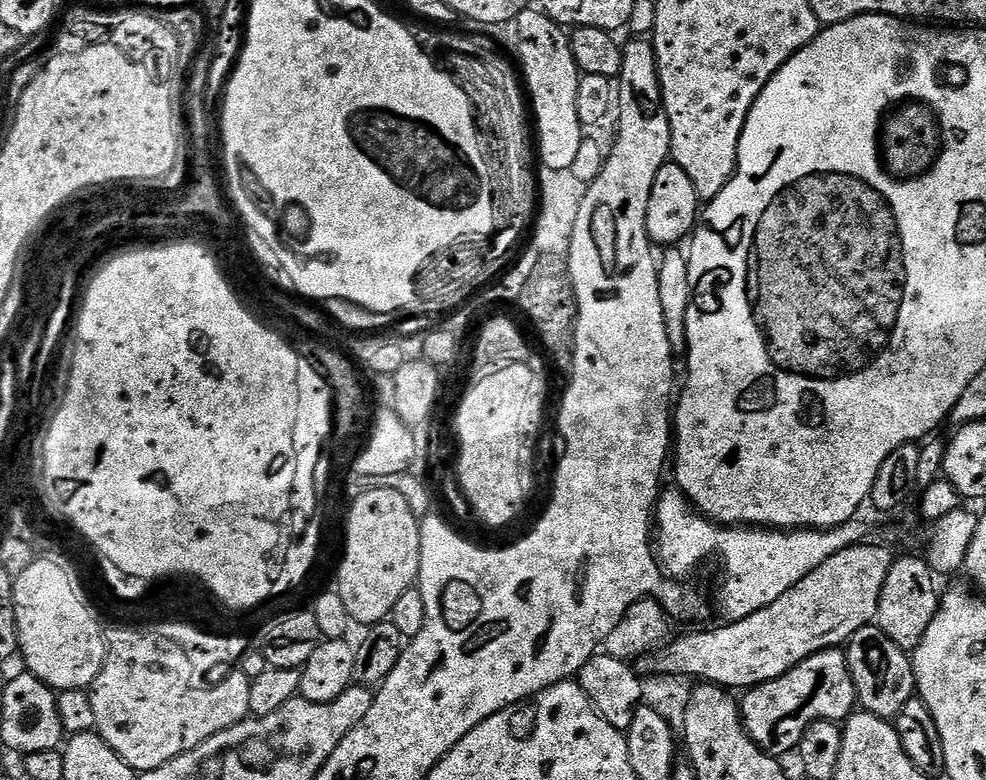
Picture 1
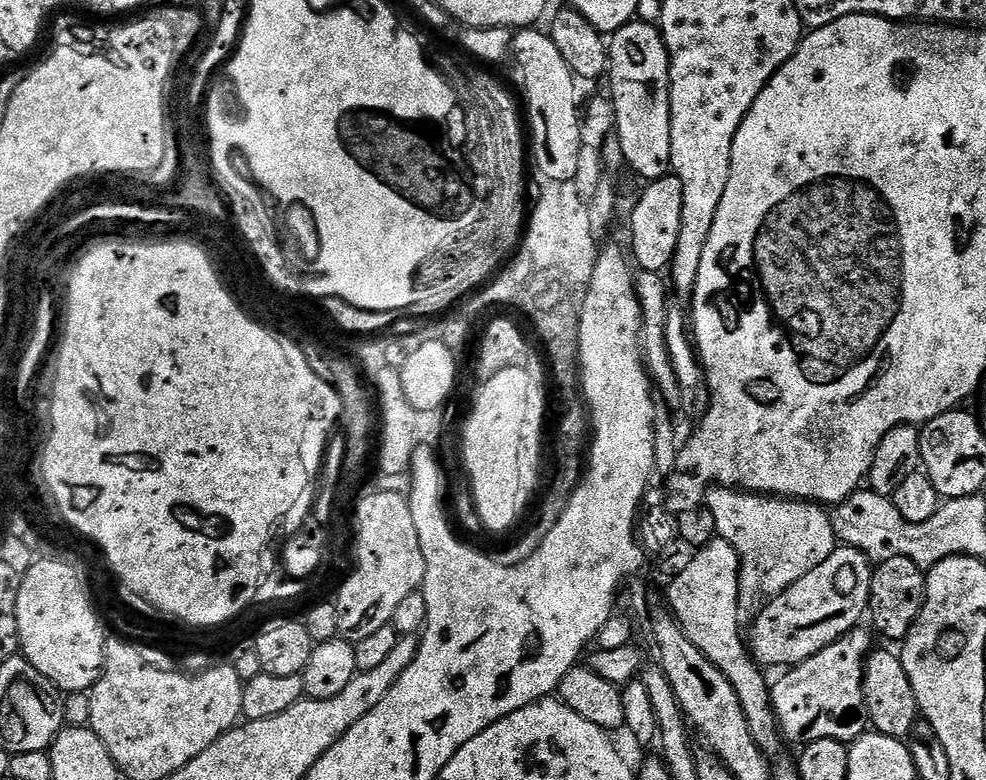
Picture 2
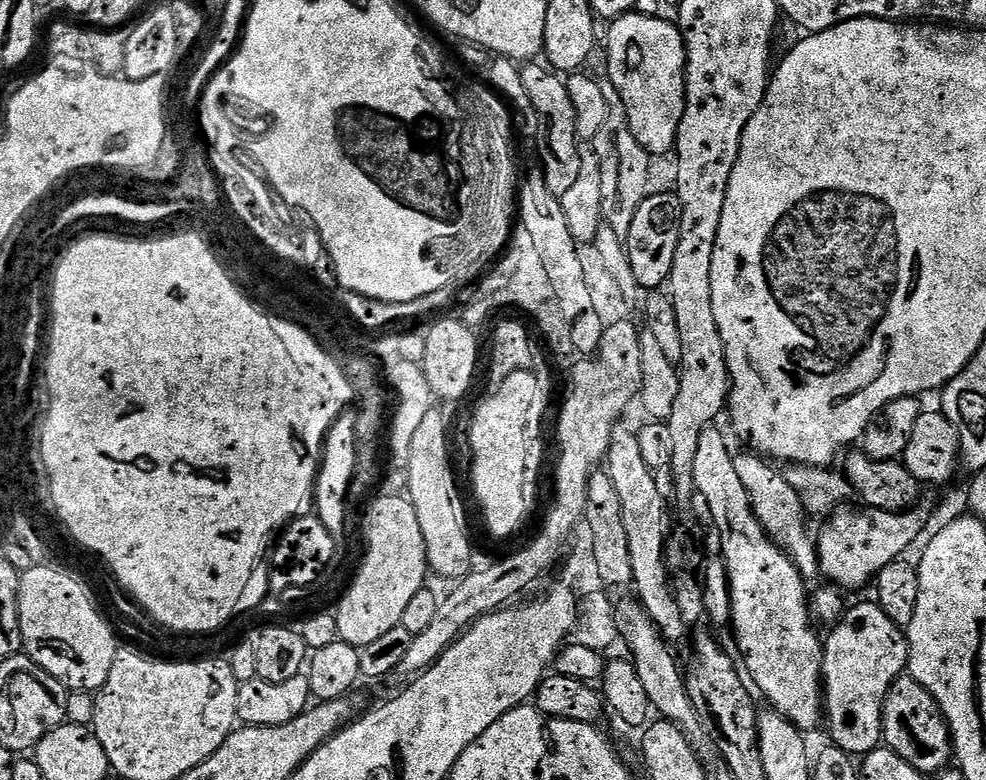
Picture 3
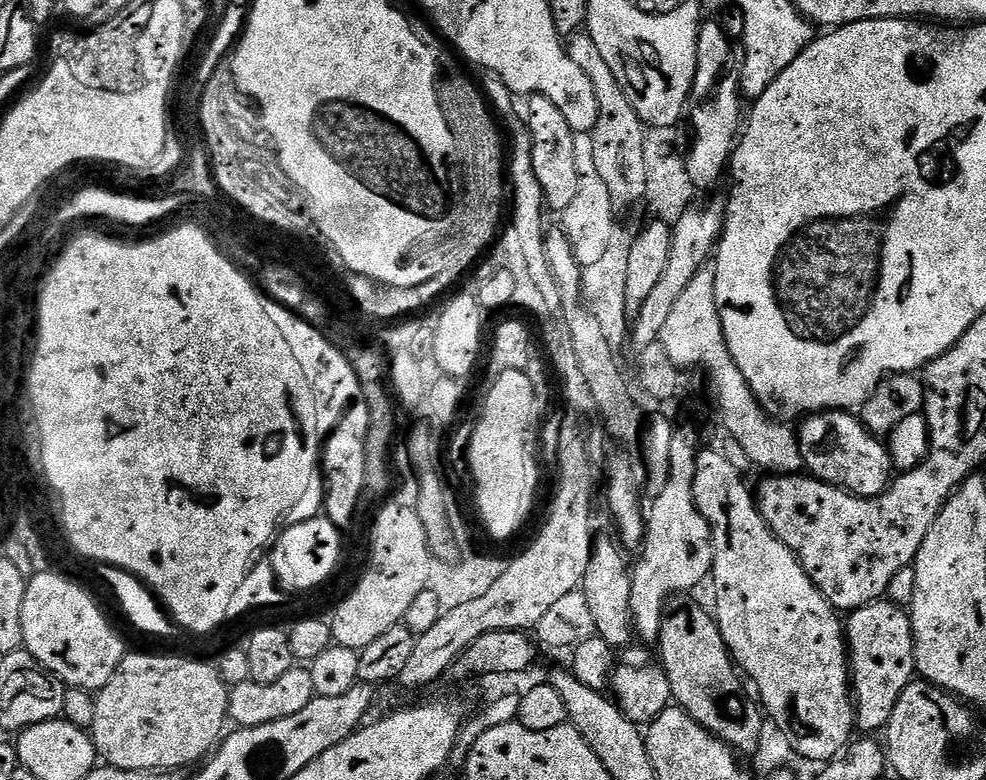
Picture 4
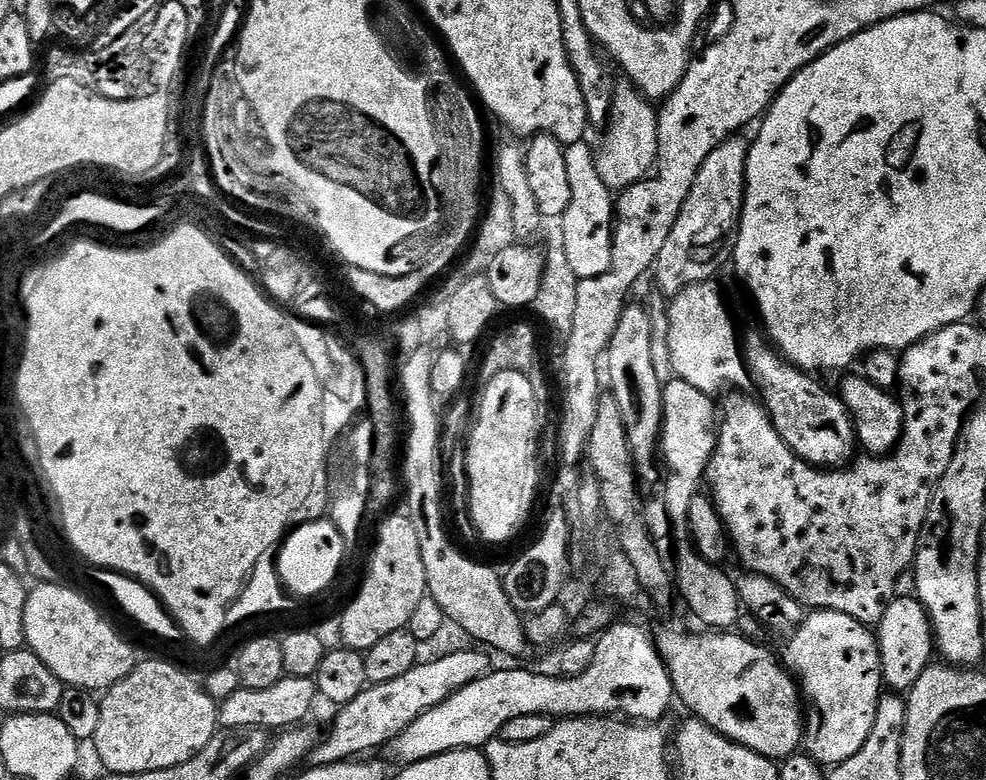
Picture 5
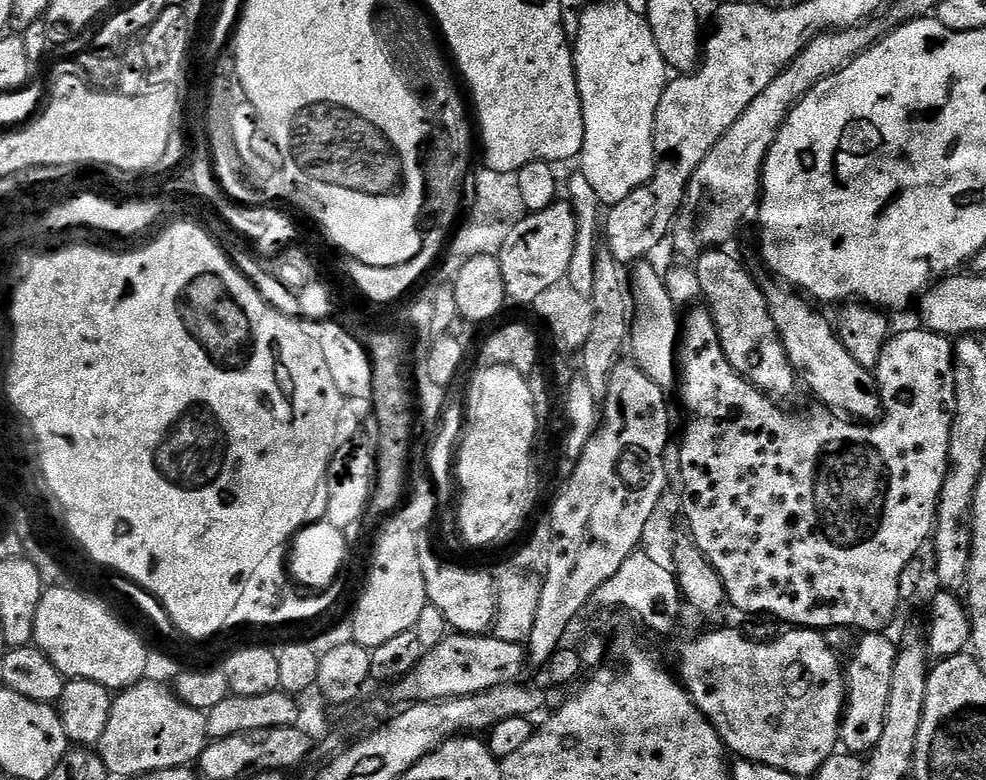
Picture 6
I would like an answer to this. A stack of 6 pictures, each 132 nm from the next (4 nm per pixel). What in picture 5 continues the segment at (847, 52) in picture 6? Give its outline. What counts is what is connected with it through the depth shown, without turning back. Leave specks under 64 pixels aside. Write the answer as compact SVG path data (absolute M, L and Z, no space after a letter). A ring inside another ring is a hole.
M741 138L724 140L702 162L702 170L698 170L698 178L694 178L694 186L678 214L678 222L674 222L674 230L670 230L670 238L666 238L666 246L662 246L662 254L658 254L654 265L656 284L668 298L676 296L686 286L697 284L703 280L711 280L716 271L724 263L731 261L736 246L736 232L740 229L740 215L744 209L744 179L746 178L746 162L748 161L749 141Z

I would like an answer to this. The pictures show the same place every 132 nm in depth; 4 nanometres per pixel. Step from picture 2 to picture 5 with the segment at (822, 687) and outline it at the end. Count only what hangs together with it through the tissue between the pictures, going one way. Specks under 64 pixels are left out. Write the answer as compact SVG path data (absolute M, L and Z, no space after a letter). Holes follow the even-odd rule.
M897 596L888 603L886 614L882 614L874 631L880 647L885 685L893 693L907 693L908 689L914 686L914 682L922 678L922 674L934 660L932 620L928 617L924 603L916 596Z

